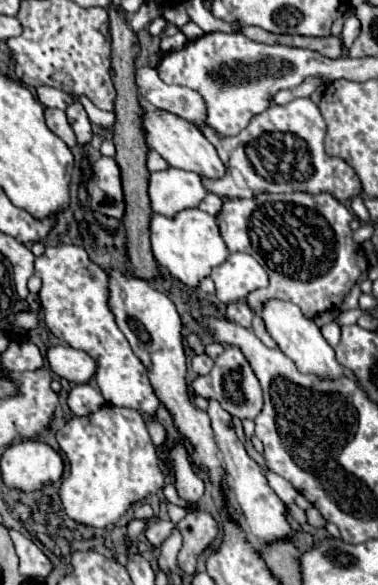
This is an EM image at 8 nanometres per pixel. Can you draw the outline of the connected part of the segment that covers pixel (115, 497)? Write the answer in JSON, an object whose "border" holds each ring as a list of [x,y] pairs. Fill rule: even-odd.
{"border":[[[105,404],[87,418],[67,422],[55,438],[71,462],[71,476],[59,488],[61,504],[65,514],[81,526],[103,530],[117,522],[133,502],[161,490],[165,484],[157,452],[137,410]]]}

